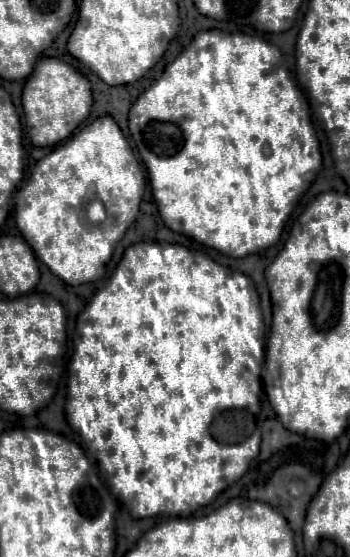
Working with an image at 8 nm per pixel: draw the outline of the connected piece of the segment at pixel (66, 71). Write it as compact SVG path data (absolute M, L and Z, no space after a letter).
M43 57L23 89L23 113L27 137L35 147L51 147L53 143L61 143L75 131L79 123L83 123L89 117L91 105L93 95L89 79L65 61Z

